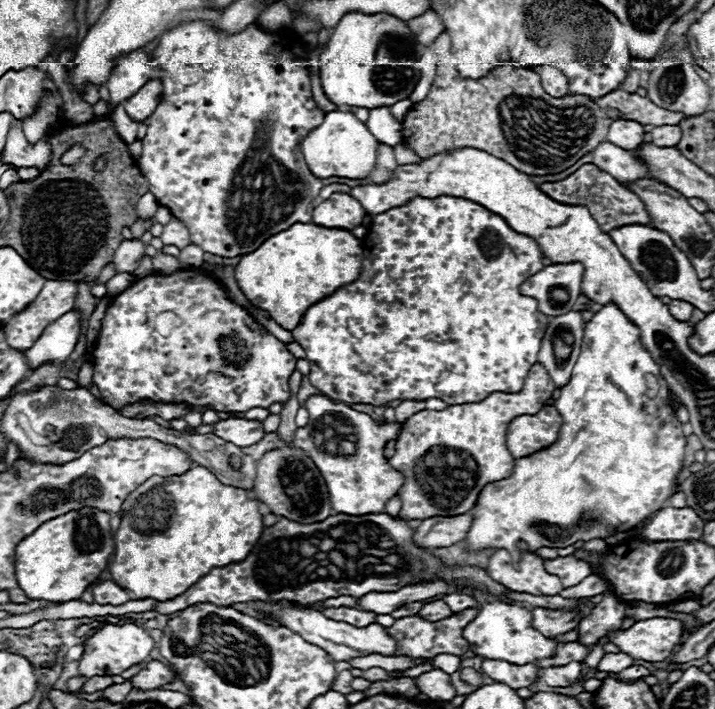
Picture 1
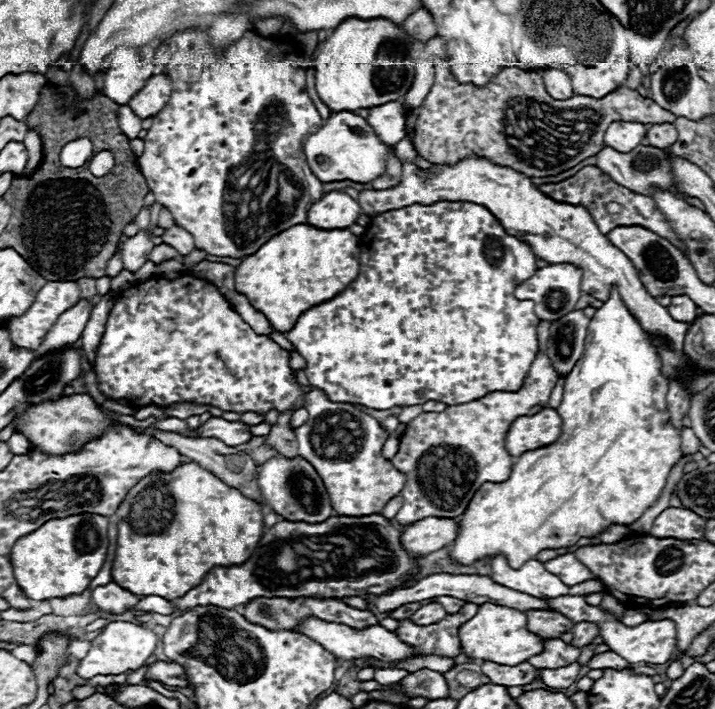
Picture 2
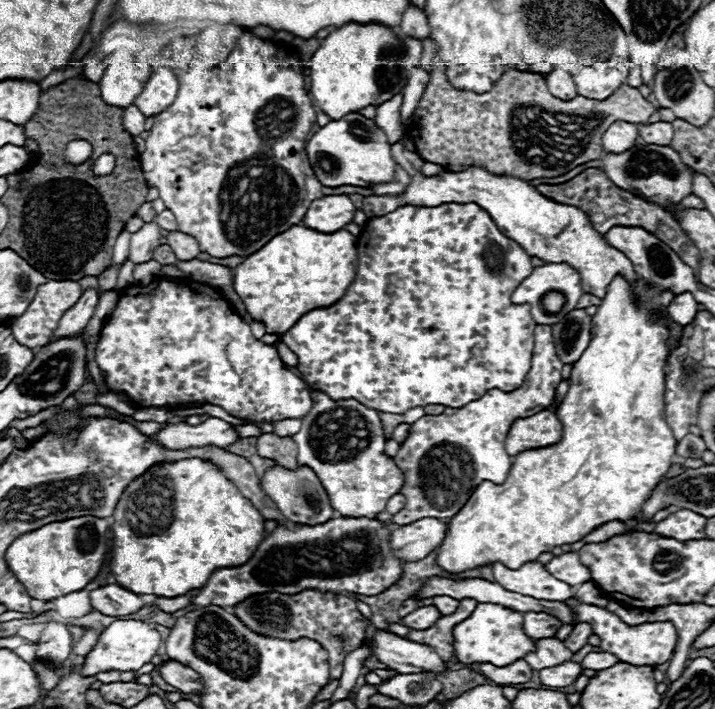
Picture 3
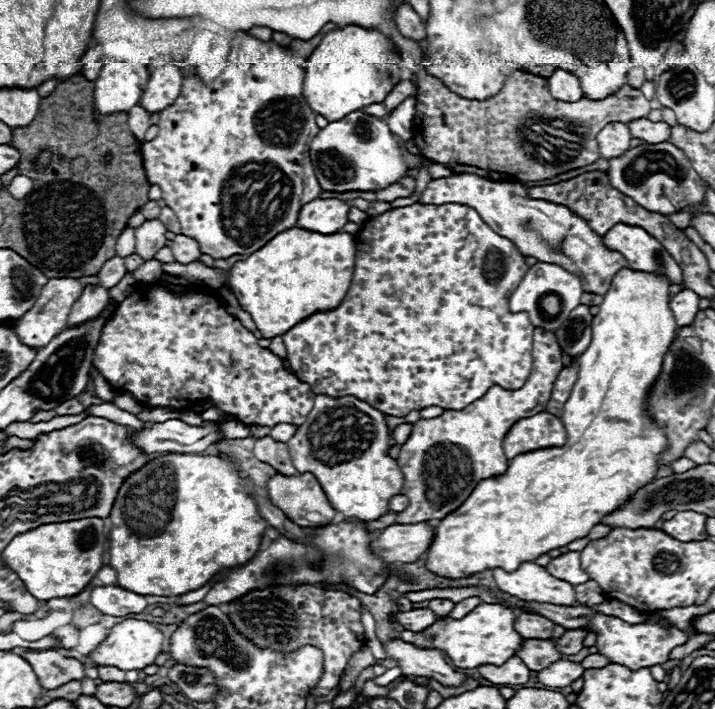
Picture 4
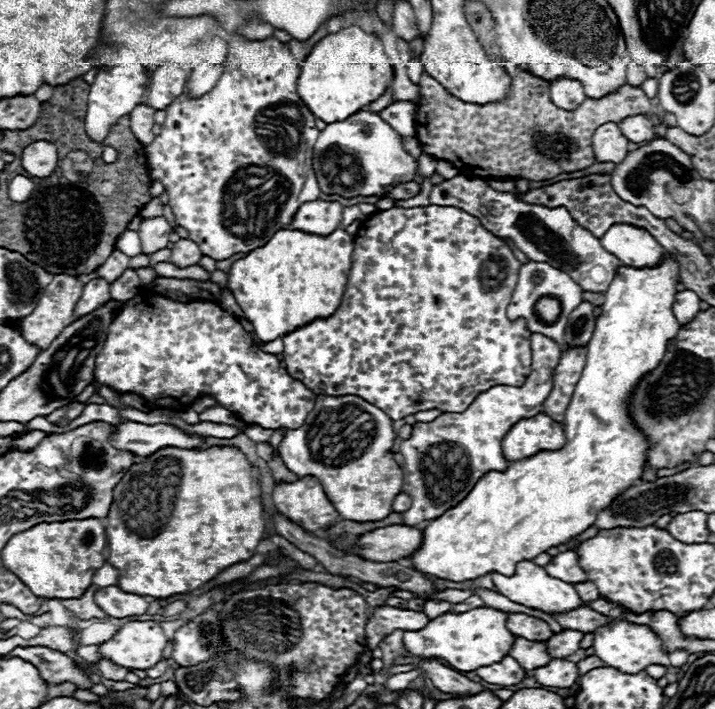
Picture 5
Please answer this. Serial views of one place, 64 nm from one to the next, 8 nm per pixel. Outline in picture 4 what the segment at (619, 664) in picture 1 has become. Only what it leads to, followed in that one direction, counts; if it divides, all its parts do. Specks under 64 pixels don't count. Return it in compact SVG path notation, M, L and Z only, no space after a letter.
M588 654L580 664L582 664L582 668L590 670L590 668L604 668L604 666L608 666L612 662L606 656L602 656L602 654Z

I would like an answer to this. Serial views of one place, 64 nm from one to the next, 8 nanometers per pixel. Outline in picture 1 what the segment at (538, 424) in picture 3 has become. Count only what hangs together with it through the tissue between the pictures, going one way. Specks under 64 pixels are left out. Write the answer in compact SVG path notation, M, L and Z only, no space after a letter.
M544 406L538 414L518 416L510 422L506 446L514 458L530 456L558 440L562 416L554 406Z

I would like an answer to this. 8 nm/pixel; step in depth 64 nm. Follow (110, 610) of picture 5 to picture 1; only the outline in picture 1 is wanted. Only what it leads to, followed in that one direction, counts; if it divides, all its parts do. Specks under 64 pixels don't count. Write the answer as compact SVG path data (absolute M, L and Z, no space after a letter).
M106 580L106 582L100 582L92 588L92 594L94 594L94 602L96 604L110 604L110 606L120 606L128 600L134 600L134 596L130 596L130 592L126 592L124 588L120 588L118 584L114 584L112 580Z

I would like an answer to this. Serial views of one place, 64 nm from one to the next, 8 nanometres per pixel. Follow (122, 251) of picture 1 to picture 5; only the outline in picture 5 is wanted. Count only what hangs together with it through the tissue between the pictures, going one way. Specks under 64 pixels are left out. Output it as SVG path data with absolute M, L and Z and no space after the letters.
M162 216L142 220L142 224L138 228L142 254L154 254L154 252L166 248L170 232L172 232L172 228L170 228L170 224Z

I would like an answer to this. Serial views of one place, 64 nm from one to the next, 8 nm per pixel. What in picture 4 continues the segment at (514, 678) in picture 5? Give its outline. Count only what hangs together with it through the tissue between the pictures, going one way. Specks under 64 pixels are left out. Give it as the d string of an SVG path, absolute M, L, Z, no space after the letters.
M514 656L514 660L508 660L506 664L502 664L502 668L498 668L494 664L484 664L482 668L478 668L478 672L482 678L490 680L496 686L524 684L530 680L530 668L518 656Z

